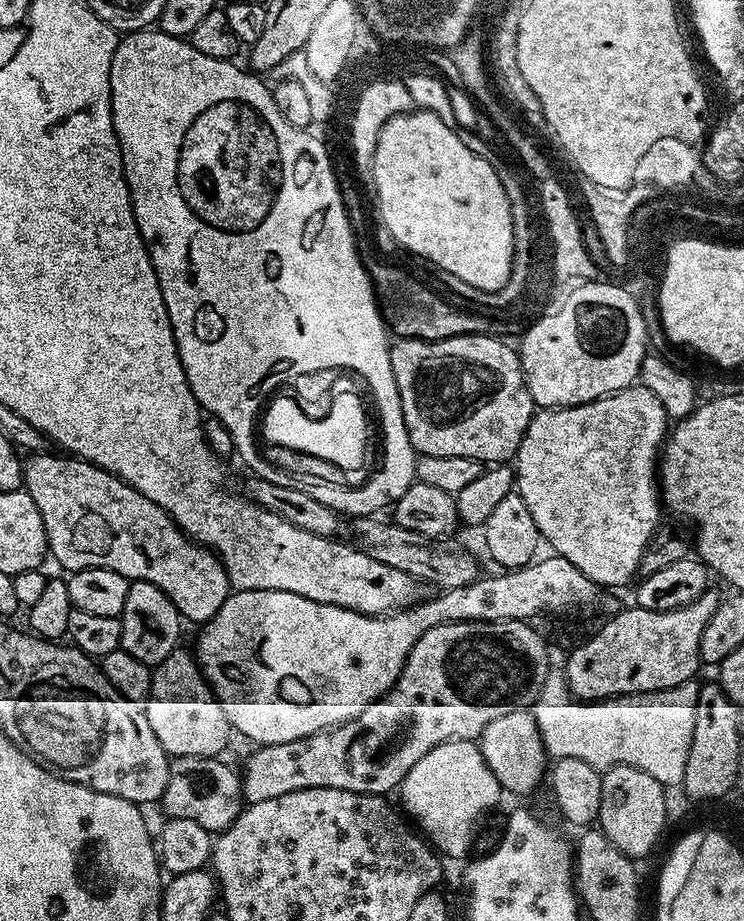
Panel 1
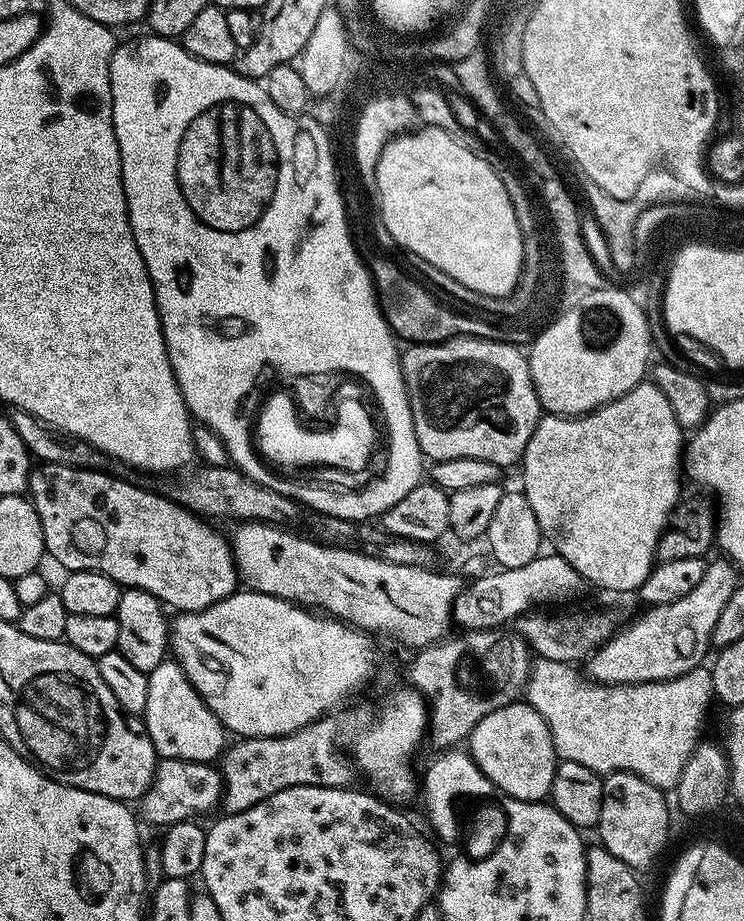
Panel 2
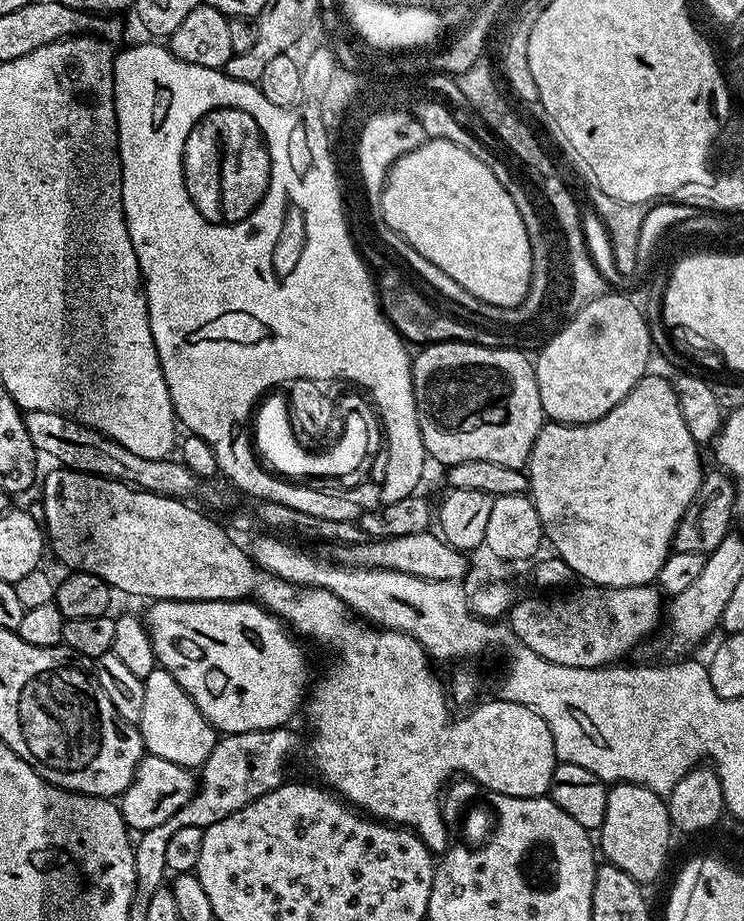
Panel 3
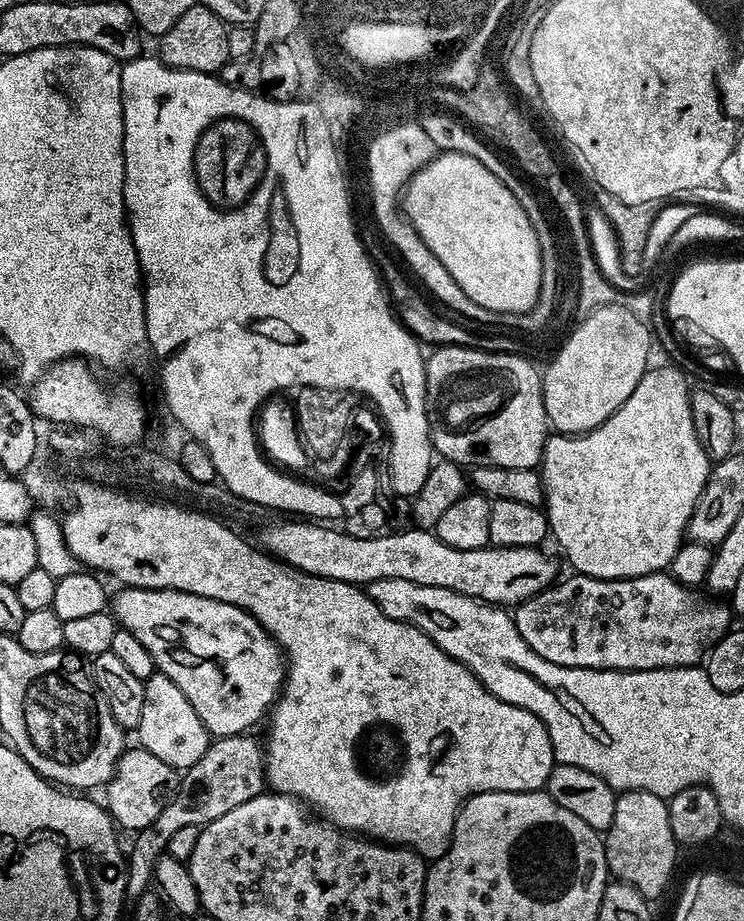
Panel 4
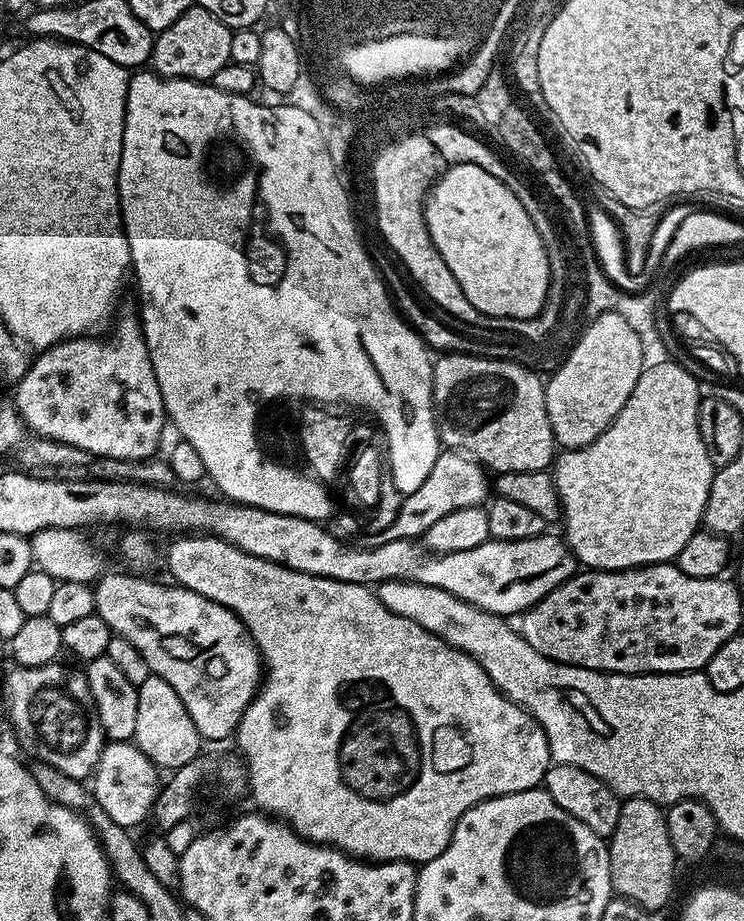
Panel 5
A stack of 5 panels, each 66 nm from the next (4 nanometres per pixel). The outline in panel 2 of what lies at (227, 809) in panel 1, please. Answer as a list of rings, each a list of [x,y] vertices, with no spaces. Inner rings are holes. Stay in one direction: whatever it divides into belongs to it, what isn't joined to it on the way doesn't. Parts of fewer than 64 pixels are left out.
[[[161,759],[156,765],[156,777],[152,780],[152,785],[139,801],[138,812],[152,824],[177,824],[179,820],[199,817],[199,812],[208,812],[215,804],[217,807],[223,794],[224,778],[220,775],[219,767],[189,760]]]

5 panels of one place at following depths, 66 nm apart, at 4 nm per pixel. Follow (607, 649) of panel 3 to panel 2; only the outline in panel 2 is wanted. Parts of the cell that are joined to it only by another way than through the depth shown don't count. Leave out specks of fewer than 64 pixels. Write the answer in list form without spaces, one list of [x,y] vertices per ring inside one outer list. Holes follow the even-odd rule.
[[[533,610],[525,612],[515,621],[515,631],[528,643],[529,648],[541,660],[553,660],[563,664],[575,665],[576,660],[587,661],[593,652],[598,651],[617,631],[618,623],[608,612],[564,612],[568,610]]]

